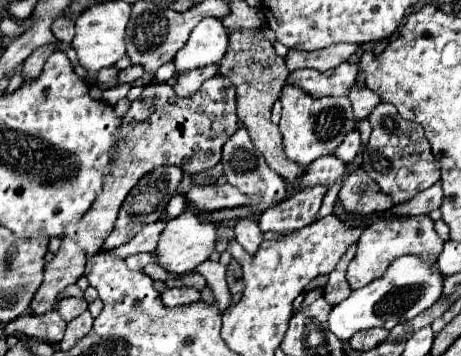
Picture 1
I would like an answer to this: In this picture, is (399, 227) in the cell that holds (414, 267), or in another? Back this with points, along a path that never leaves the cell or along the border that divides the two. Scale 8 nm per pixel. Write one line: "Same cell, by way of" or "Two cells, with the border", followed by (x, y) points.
Two cells, with the border (352, 290), (363, 288), (363, 286), (383, 276), (389, 269), (389, 266), (402, 255), (415, 255), (428, 261), (436, 259)

